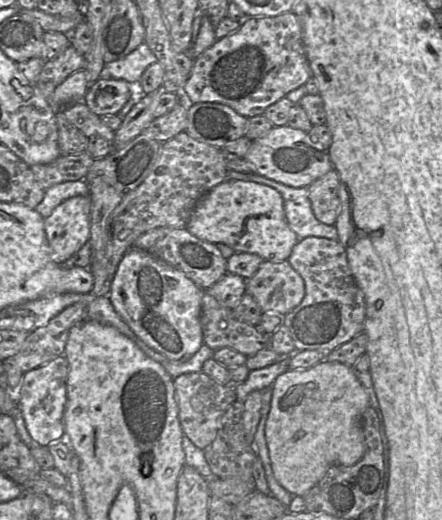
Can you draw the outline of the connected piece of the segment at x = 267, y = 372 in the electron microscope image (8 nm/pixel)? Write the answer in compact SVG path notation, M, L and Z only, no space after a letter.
M285 358L272 365L250 371L245 381L234 385L237 400L244 404L251 392L272 386L279 375L289 370L289 362L290 358Z

